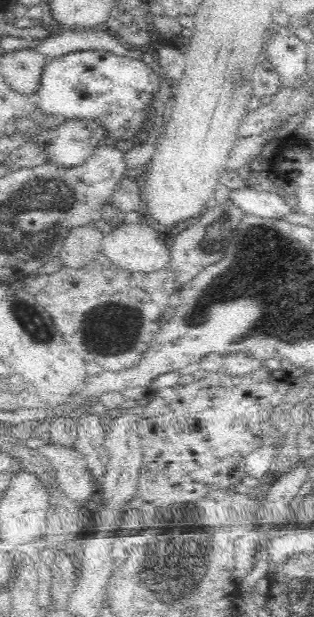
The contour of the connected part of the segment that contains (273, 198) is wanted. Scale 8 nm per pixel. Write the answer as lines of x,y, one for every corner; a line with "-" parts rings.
246,184
235,190
240,193
236,193
231,202
244,214
278,220
287,213
294,212
287,204
287,199
282,200
276,194
276,189
269,192
258,191

